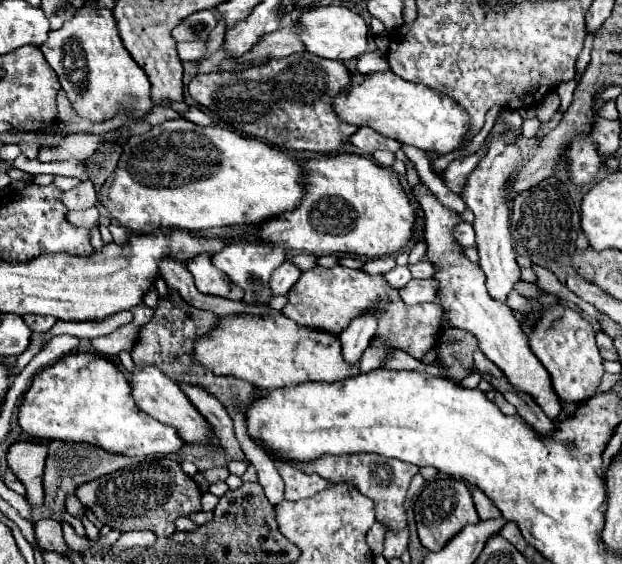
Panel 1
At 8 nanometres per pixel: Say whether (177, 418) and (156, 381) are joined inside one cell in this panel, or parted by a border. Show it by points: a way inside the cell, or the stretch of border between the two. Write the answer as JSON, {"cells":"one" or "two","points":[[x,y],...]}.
{"cells":"one","points":[[181,406]]}

